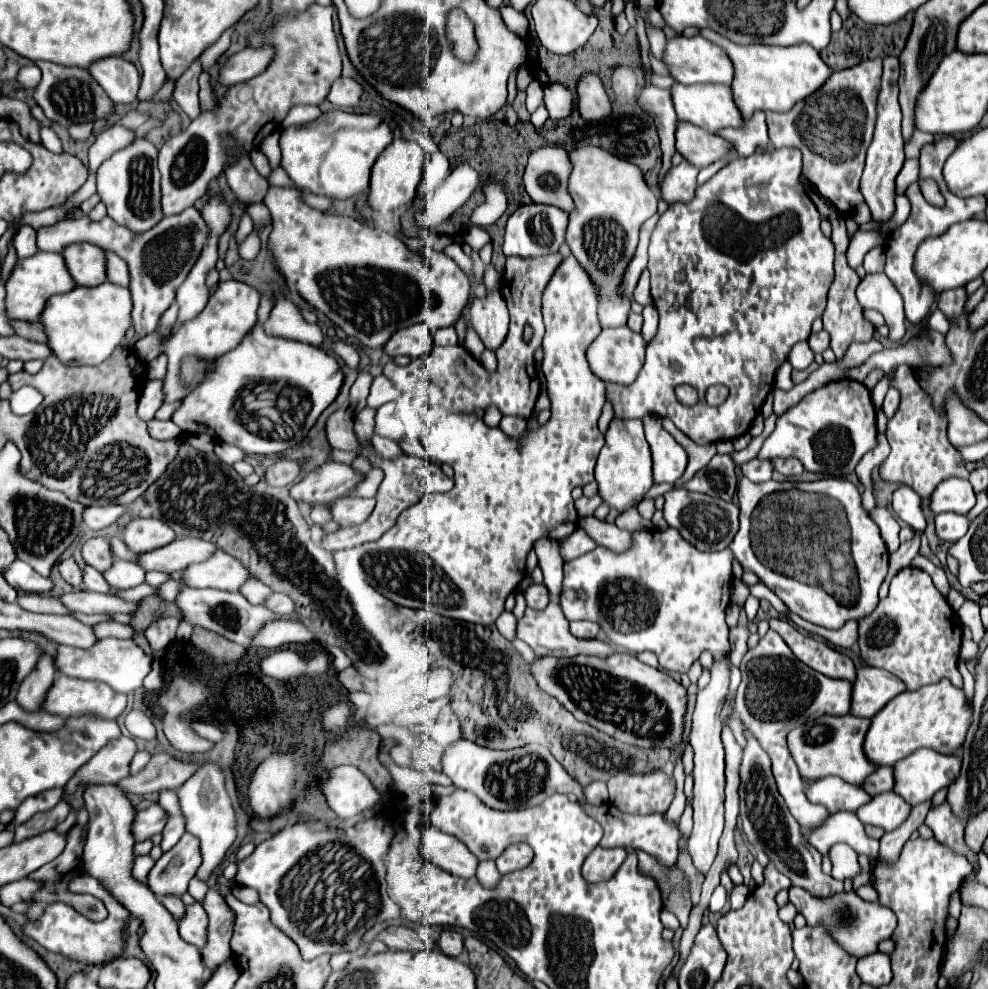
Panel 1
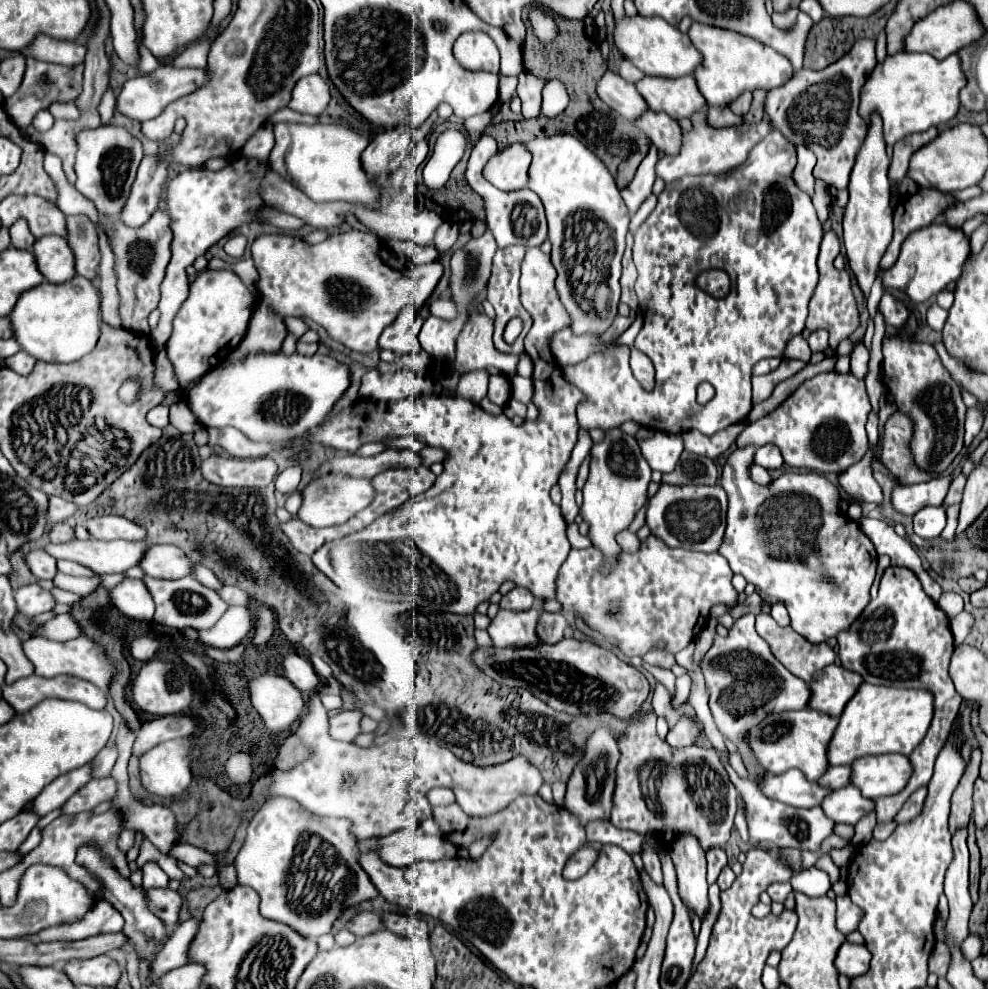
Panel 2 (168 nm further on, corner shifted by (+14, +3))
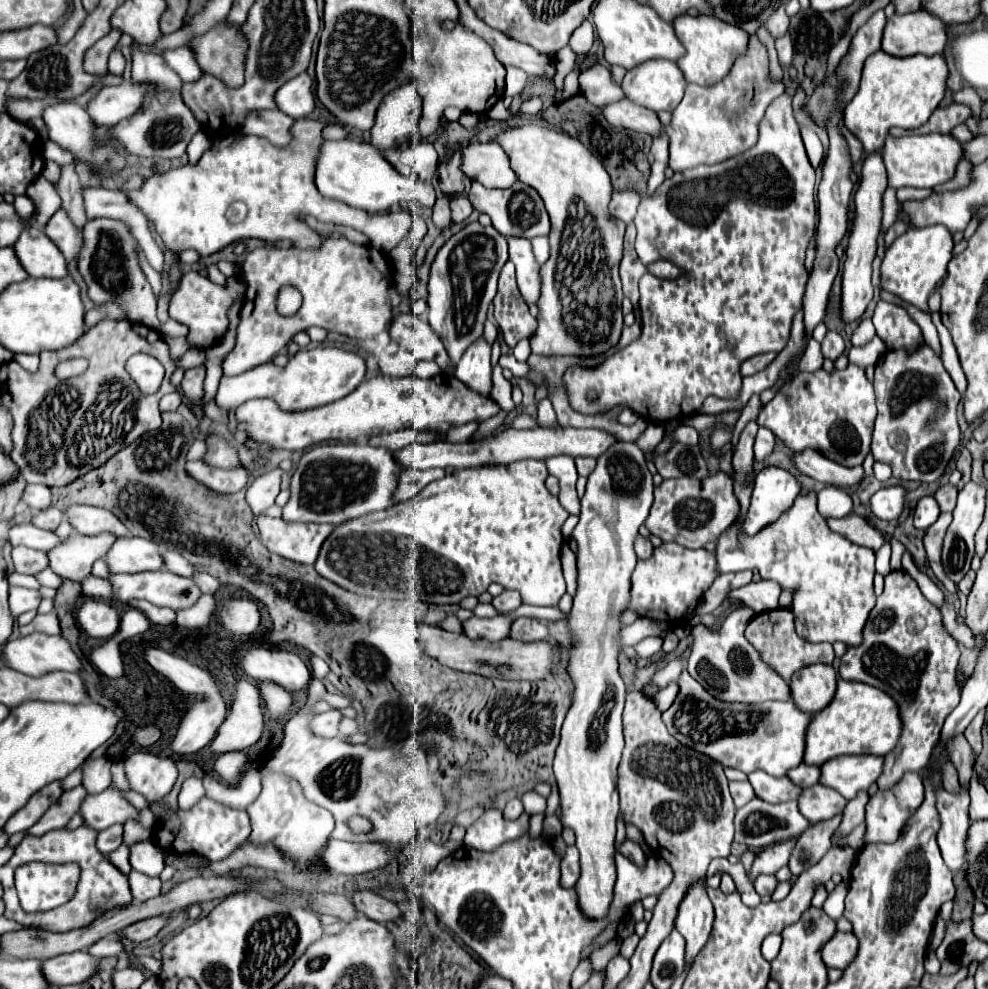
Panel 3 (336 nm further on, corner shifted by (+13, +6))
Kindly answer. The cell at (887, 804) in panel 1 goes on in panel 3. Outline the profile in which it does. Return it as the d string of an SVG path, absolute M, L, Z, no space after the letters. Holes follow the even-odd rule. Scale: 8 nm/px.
M822 784L804 788L802 798L798 798L798 806L802 814L806 814L806 818L810 818L812 824L840 814L846 808L846 804L848 800L842 798L842 794Z

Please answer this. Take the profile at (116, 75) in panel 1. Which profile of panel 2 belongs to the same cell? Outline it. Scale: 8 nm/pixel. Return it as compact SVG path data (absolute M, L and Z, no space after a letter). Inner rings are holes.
M37 37L37 41L33 41L29 49L23 49L21 55L49 63L77 65L85 59L85 47L77 41L53 41L53 37Z

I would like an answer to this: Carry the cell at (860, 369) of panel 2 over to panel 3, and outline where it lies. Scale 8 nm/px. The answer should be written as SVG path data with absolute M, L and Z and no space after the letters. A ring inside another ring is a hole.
M862 320L860 326L854 330L852 334L852 346L864 346L868 344L872 338L874 338L874 326L872 326L872 320Z

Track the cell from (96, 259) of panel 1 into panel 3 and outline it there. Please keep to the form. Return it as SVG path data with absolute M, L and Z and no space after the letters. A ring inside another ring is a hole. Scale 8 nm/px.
M24 228L14 244L18 260L32 278L64 278L68 264L54 242L38 228Z

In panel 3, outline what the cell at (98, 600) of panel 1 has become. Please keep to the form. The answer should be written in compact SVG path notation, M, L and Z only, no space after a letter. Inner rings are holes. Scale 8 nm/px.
M10 586L10 610L14 616L20 616L28 610L36 610L42 596L38 590L28 590L22 586Z

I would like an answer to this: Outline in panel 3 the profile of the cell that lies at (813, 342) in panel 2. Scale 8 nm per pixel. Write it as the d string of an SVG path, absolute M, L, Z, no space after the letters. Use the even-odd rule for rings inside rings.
M828 332L826 338L822 340L822 354L830 360L836 360L844 352L844 340L836 332Z

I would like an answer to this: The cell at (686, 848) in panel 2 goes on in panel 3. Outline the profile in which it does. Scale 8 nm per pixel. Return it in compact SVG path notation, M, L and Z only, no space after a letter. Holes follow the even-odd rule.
M700 878L688 888L676 914L676 928L686 938L688 962L692 962L698 950L706 944L714 922L714 906L706 894L704 884L706 884L706 878Z

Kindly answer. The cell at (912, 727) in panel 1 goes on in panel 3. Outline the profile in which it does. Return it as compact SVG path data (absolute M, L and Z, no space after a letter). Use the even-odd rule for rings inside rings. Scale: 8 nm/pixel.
M838 680L838 694L822 714L814 716L806 734L806 764L822 766L830 758L842 754L890 754L902 734L902 718L898 704L880 688L864 682Z

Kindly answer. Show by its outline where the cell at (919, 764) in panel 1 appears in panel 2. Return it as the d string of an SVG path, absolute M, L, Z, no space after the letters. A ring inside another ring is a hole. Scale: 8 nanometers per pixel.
M881 755L881 757L859 757L849 765L853 777L849 785L861 789L863 797L877 799L901 791L911 777L911 763L905 755Z

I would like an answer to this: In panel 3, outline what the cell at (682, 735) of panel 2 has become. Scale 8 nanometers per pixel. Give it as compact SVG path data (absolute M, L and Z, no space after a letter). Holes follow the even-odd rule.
M686 670L678 684L680 694L662 714L662 720L668 732L684 746L704 752L724 766L740 768L746 774L762 768L772 776L786 776L792 768L804 762L806 732L812 722L812 714L798 710L792 700L762 702L754 706L718 702Z

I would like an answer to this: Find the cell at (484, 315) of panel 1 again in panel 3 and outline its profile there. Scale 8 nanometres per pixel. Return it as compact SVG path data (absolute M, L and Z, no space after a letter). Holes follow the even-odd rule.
M480 336L466 348L466 352L460 358L456 372L454 372L454 376L458 380L466 382L466 386L470 386L470 390L478 390L478 394L482 394L482 396L486 396L492 388L490 352L492 352L492 346Z

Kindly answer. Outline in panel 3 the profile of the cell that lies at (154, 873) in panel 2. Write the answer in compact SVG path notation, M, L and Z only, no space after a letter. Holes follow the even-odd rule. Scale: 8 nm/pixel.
M152 842L134 844L130 846L130 864L146 876L160 876L164 870L164 850Z

